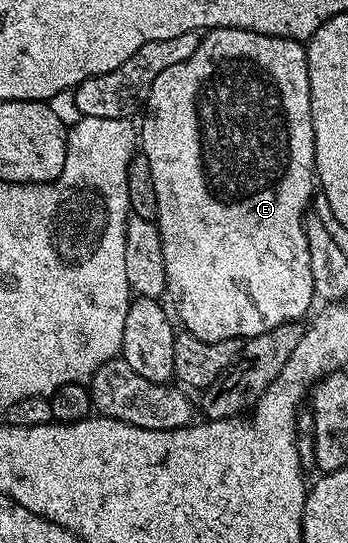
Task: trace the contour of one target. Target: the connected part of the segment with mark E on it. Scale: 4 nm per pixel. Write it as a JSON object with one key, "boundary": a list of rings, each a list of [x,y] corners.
{"boundary":[[[212,27],[212,28],[210,28],[210,30],[208,30],[208,31],[207,31],[207,32],[206,32],[206,34],[204,34],[204,35],[203,35],[203,36],[202,36],[202,38],[200,38],[200,40],[199,40],[199,44],[198,44],[198,45],[197,45],[197,49],[196,49],[196,50],[195,50],[195,51],[194,51],[194,52],[193,52],[193,57],[189,57],[189,61],[181,61],[181,65],[169,65],[169,69],[161,69],[161,73],[157,73],[157,81],[153,81],[153,85],[152,85],[152,86],[151,86],[151,92],[150,92],[150,93],[149,93],[149,97],[148,97],[148,98],[147,98],[147,102],[146,102],[146,104],[145,104],[145,112],[146,112],[146,111],[147,111],[147,120],[145,120],[145,121],[144,121],[144,123],[143,123],[143,127],[142,127],[142,123],[141,123],[141,153],[142,153],[142,154],[143,154],[143,155],[144,155],[144,157],[145,157],[145,158],[146,158],[146,159],[147,159],[147,160],[148,160],[148,161],[149,161],[149,162],[151,162],[151,168],[152,168],[152,169],[153,169],[153,189],[154,189],[154,190],[155,190],[155,192],[156,192],[156,193],[157,193],[157,222],[158,222],[158,224],[159,224],[159,232],[160,232],[160,233],[161,233],[161,253],[165,253],[165,277],[166,277],[166,278],[167,278],[167,289],[166,289],[166,294],[167,294],[167,295],[168,295],[168,296],[170,296],[170,295],[171,295],[171,299],[172,299],[172,301],[173,301],[173,302],[175,302],[175,311],[176,311],[176,312],[175,312],[175,311],[174,311],[174,314],[175,314],[175,315],[176,315],[176,316],[177,316],[177,319],[178,319],[178,315],[177,315],[177,314],[179,314],[179,319],[180,319],[180,321],[181,321],[181,322],[183,322],[183,327],[182,327],[182,330],[183,330],[183,331],[184,331],[184,332],[186,332],[186,334],[189,334],[189,335],[192,335],[192,336],[193,336],[193,337],[197,337],[197,338],[198,338],[198,339],[200,339],[200,340],[201,340],[201,341],[229,341],[229,340],[230,340],[230,339],[241,339],[241,340],[244,340],[244,341],[246,341],[246,340],[248,340],[248,339],[252,339],[252,338],[253,338],[253,337],[257,337],[257,336],[258,336],[258,335],[260,335],[260,334],[261,334],[261,333],[265,333],[265,332],[266,332],[266,331],[268,331],[268,330],[269,330],[269,329],[273,329],[273,328],[274,328],[274,327],[276,327],[276,326],[277,326],[277,325],[281,325],[281,324],[282,324],[282,323],[290,323],[290,322],[292,322],[292,321],[299,321],[299,320],[302,320],[302,319],[303,319],[303,318],[304,318],[304,317],[303,317],[303,316],[302,316],[302,315],[303,315],[303,314],[305,314],[305,313],[306,313],[306,311],[307,311],[307,310],[309,310],[309,309],[310,309],[310,307],[311,307],[311,302],[313,302],[313,301],[314,301],[314,302],[316,302],[316,299],[317,299],[317,296],[316,296],[316,294],[315,294],[315,286],[314,286],[314,285],[313,285],[313,273],[312,273],[312,272],[311,272],[311,270],[309,270],[309,241],[308,241],[308,240],[307,240],[307,237],[306,237],[306,235],[305,235],[305,229],[304,229],[304,228],[303,228],[303,217],[304,217],[304,215],[306,215],[306,214],[308,214],[308,211],[309,211],[309,208],[310,208],[310,207],[311,207],[311,206],[312,206],[312,203],[313,203],[313,196],[314,196],[314,195],[315,195],[315,194],[316,194],[316,191],[317,191],[317,176],[316,176],[316,173],[315,173],[315,138],[314,138],[314,137],[313,137],[313,117],[312,117],[312,116],[311,116],[311,94],[310,94],[310,93],[309,93],[309,65],[308,65],[308,64],[307,64],[307,48],[306,48],[306,46],[304,46],[304,44],[303,44],[303,43],[302,43],[302,42],[300,42],[300,40],[297,40],[297,39],[286,39],[286,38],[285,38],[285,37],[273,37],[273,36],[272,36],[272,35],[266,35],[266,34],[265,34],[265,33],[253,33],[253,32],[252,32],[252,31],[246,31],[246,30],[245,30],[245,29],[233,29],[233,28],[232,28],[232,27]]]}

